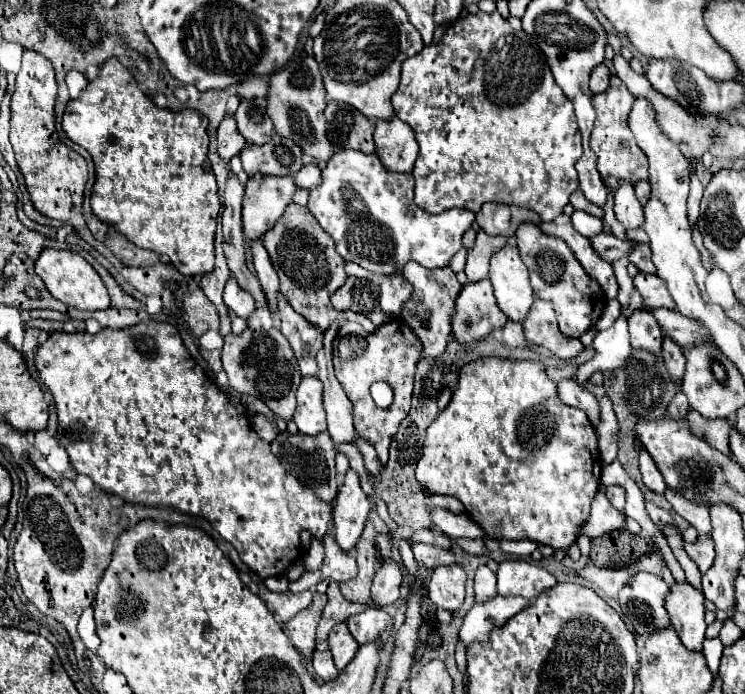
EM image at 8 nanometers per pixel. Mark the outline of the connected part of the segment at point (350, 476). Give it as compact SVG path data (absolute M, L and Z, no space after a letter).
M349 469L339 485L339 493L333 507L333 531L335 541L343 551L349 551L359 541L367 515L369 515L369 499L359 487L359 477L353 469Z

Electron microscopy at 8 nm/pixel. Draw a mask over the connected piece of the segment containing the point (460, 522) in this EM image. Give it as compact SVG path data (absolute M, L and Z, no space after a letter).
M433 507L433 509L429 511L429 515L431 515L433 525L435 525L441 533L445 533L447 537L451 537L451 539L457 539L457 537L469 537L469 539L485 537L483 529L481 529L467 513L455 515L455 513L449 513L449 511L445 511L445 509L435 509L435 507Z

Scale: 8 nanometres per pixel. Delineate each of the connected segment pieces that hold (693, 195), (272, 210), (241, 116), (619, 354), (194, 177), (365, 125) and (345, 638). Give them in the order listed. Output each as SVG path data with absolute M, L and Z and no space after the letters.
M693 171L693 177L691 177L691 193L689 193L689 199L687 199L687 217L689 217L691 227L695 227L695 223L697 223L701 197L703 197L703 185L699 183L699 179L697 179L695 171Z
M249 177L243 195L243 233L247 239L263 237L283 215L295 193L293 177Z
M241 99L233 115L239 133L247 139L247 143L263 145L273 137L273 123L265 113L265 105L265 99Z
M621 315L607 331L599 331L591 343L591 349L595 351L593 359L579 365L575 381L583 385L593 371L609 369L613 371L625 365L625 361L631 355L629 345L629 333L627 333L627 319Z
M111 57L101 65L99 75L89 81L81 97L67 103L61 125L67 137L93 157L97 179L91 191L91 207L103 223L115 227L137 247L167 255L173 267L187 277L203 275L213 269L213 237L221 203L215 175L207 169L209 137L207 119L201 113L193 109L173 113L157 107L153 99L139 89L131 73Z
M327 101L325 107L327 133L337 149L359 149L363 153L375 153L373 145L373 123L357 109Z
M339 623L331 629L329 633L329 649L333 653L333 659L335 659L335 667L339 671L343 671L355 657L357 649L359 649L359 643L355 641L355 637L349 633L347 625L345 623Z

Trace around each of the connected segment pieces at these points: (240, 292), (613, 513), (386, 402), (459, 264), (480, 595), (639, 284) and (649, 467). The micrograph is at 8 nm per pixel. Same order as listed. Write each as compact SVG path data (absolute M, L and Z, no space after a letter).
M229 277L227 283L225 283L225 289L223 289L223 301L225 305L237 313L239 317L247 319L253 311L255 311L255 299L237 285L237 279L235 277Z
M600 486L593 503L591 503L591 517L583 525L581 533L585 533L587 537L599 537L609 531L625 529L625 521L627 521L627 515L623 511L613 509L613 505L606 497L605 487Z
M375 381L370 387L370 394L379 408L388 408L393 403L393 389L383 381Z
M463 247L463 249L459 249L459 251L451 257L449 267L451 267L455 273L459 273L459 271L463 271L463 267L465 267L465 259L467 259L467 249Z
M481 565L477 569L477 575L475 575L475 595L477 595L477 601L491 599L493 593L497 593L497 575L487 565Z
M637 273L633 279L635 287L639 289L643 303L647 307L667 307L667 309L675 309L673 299L669 297L669 291L665 287L665 283L657 277L657 275L647 275L647 273Z
M641 449L641 455L639 455L639 467L641 467L643 483L645 483L651 491L663 495L663 491L665 491L663 475L659 473L659 469L657 469L657 465L655 465L655 461L651 459L651 455L649 455L647 449Z

